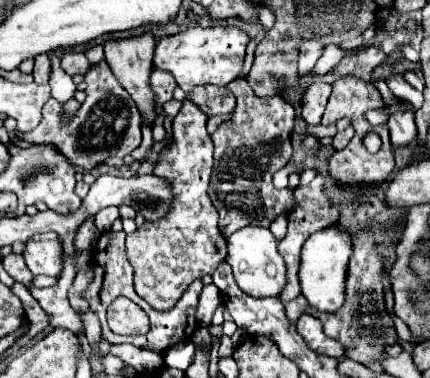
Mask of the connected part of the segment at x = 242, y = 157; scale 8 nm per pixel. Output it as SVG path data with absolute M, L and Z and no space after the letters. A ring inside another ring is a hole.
M234 80L230 92L236 96L236 108L212 134L214 140L214 172L210 184L210 200L220 214L222 234L228 238L246 224L270 226L282 212L292 208L292 190L276 190L272 174L284 168L292 158L292 130L296 110L282 96L258 98L246 80Z

